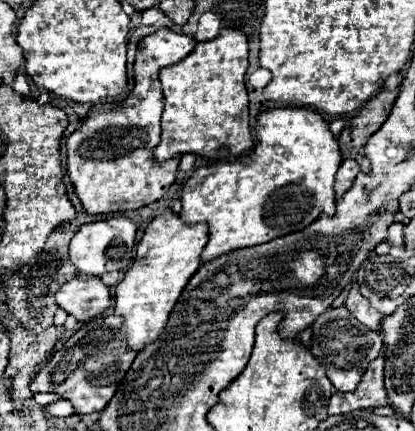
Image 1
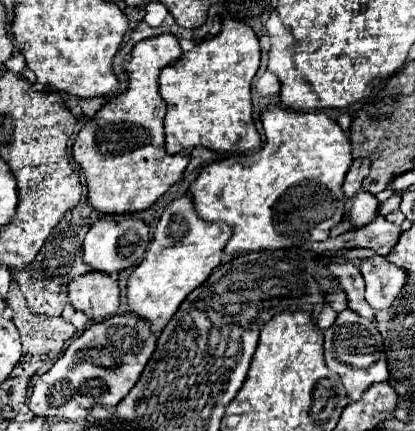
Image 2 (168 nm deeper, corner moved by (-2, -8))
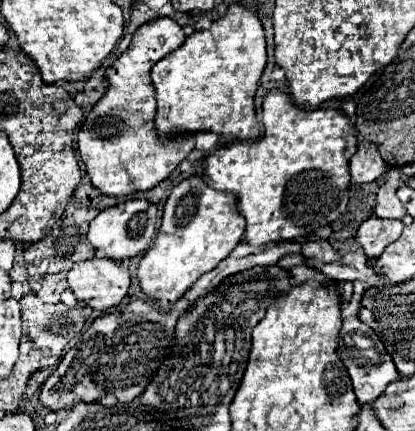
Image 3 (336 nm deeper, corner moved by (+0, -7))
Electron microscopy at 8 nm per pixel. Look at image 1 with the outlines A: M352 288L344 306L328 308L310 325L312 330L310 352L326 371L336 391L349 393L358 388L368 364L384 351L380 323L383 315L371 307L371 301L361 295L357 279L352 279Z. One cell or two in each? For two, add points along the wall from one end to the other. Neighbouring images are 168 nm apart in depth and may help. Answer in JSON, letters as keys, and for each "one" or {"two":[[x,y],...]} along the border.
{"A":{"two":[[345,305],[361,323],[379,331]]}}

